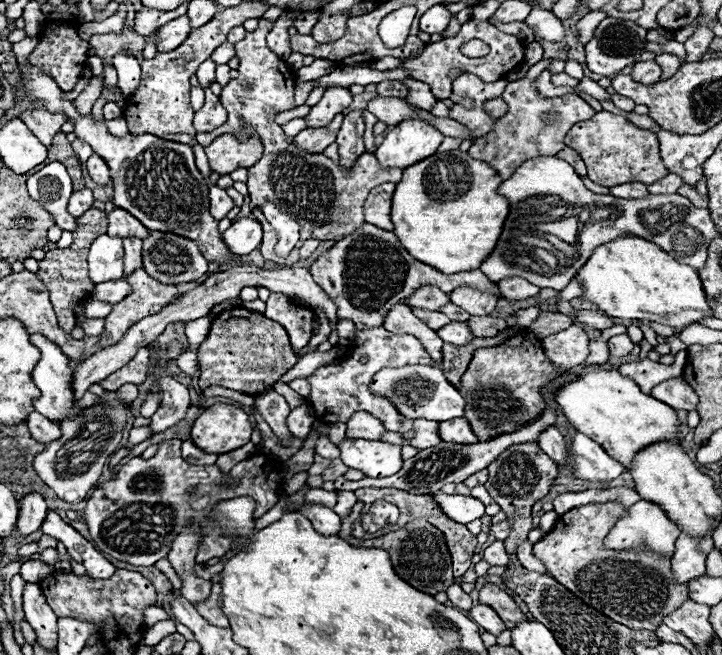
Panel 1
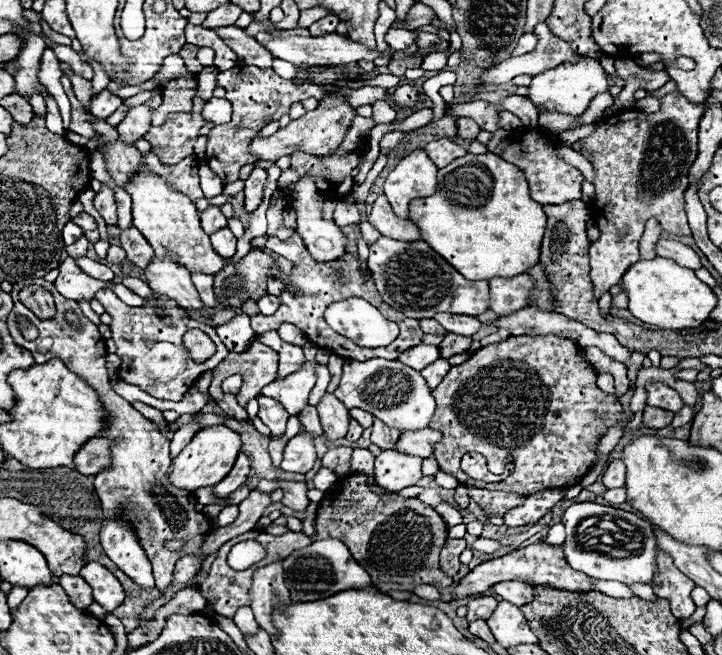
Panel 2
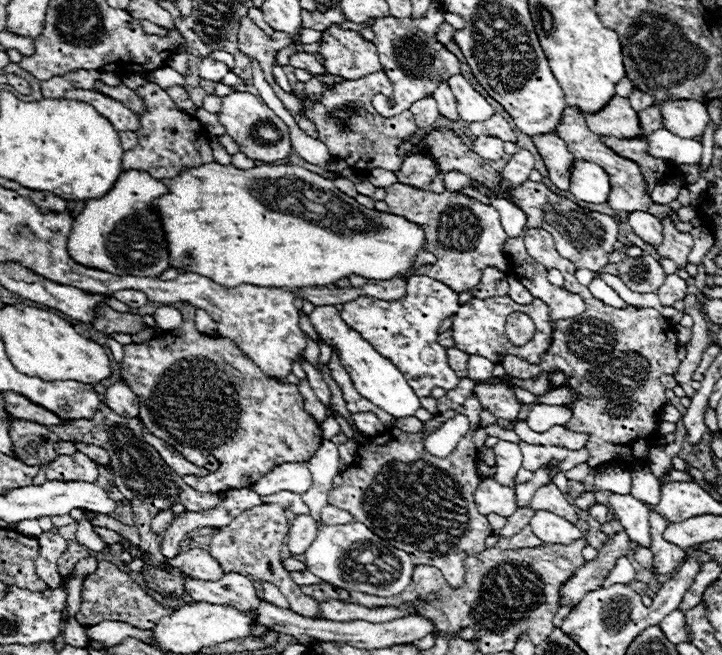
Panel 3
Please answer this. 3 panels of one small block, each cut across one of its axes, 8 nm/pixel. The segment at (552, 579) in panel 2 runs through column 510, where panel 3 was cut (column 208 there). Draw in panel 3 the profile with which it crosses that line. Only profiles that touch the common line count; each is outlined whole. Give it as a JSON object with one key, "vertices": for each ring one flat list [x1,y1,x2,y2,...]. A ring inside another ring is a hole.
{"vertices":[[202,548,184,550,178,556,174,556,168,564,178,568,180,572,184,572,186,576,190,576,194,580,218,580,224,574,218,560,214,560,210,556,210,552,206,552]]}

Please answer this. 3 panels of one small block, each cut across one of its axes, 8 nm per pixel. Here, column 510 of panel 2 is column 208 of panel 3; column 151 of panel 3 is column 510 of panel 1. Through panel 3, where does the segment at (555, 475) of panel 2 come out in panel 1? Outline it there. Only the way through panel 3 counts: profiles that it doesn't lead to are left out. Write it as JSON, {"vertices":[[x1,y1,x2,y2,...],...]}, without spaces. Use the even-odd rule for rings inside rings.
{"vertices":[[522,334,528,340,506,340,500,346,478,348,462,374,460,392,466,396,466,414,478,440,490,440,492,436,514,432,522,422,528,422,542,414,544,400,540,388,562,374,554,368,542,352,542,342,532,334]]}

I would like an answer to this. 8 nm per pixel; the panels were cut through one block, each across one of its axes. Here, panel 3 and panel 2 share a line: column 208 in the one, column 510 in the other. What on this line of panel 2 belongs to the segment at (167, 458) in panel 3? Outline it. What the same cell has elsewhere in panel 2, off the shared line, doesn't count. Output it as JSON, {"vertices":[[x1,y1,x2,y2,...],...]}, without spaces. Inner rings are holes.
{"vertices":[[470,452,465,454,461,461,462,470,476,480,484,482,500,482,507,478,514,469,513,464,507,464,505,471,500,475,495,475,489,472,486,458,477,452]]}

